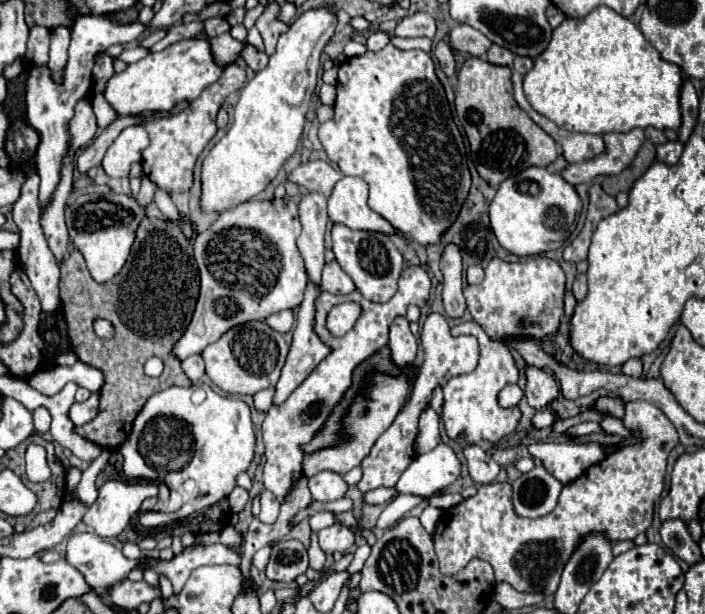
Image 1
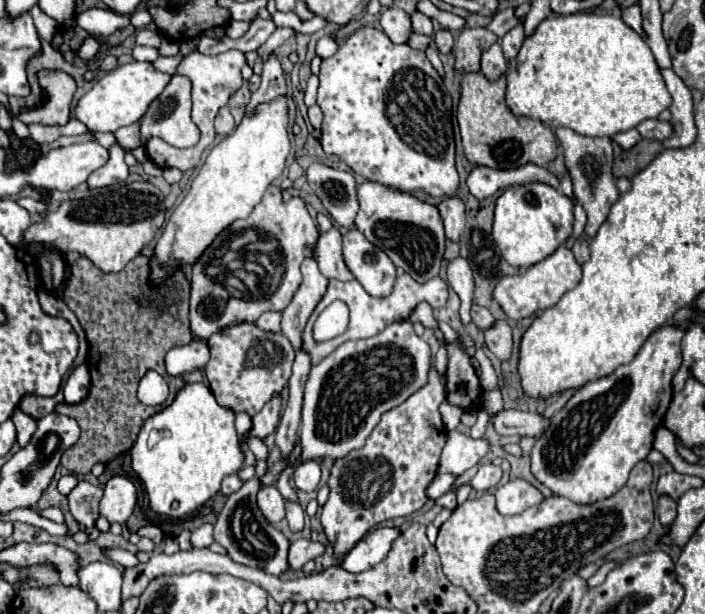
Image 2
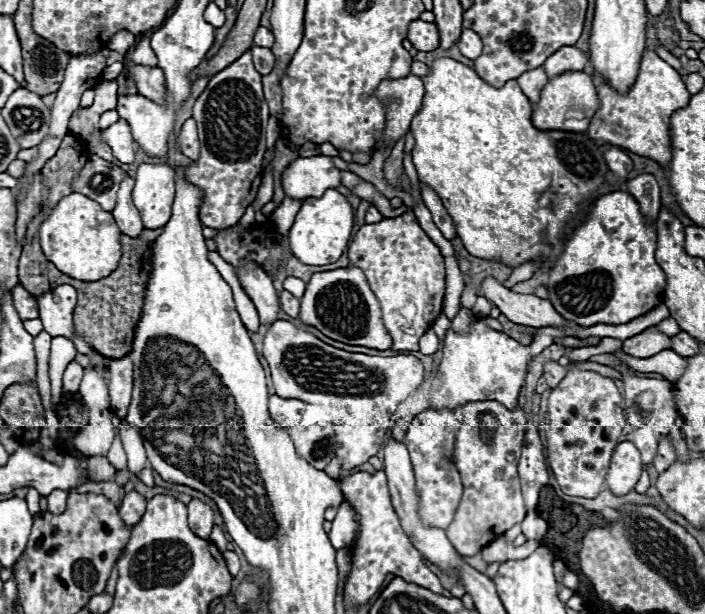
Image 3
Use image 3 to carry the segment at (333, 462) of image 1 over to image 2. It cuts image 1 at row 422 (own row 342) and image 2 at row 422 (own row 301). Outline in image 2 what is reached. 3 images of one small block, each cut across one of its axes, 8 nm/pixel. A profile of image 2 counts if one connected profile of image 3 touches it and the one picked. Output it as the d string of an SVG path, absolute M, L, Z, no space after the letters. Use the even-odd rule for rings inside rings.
M406 320L390 324L388 328L384 328L380 334L372 338L348 340L340 344L330 356L326 356L320 364L312 366L310 370L304 390L304 406L302 406L302 422L300 422L302 454L294 462L294 466L314 458L326 458L326 456L342 458L350 450L360 448L386 410L400 406L408 396L412 396L416 390L420 390L426 384L430 366L432 366L430 346L420 336L414 334L412 324Z

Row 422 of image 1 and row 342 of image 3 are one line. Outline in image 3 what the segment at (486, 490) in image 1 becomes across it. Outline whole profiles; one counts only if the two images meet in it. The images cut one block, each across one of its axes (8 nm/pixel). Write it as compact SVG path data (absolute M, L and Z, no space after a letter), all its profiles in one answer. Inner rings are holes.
M648 328L642 334L636 334L628 340L624 340L622 350L626 354L632 354L632 356L654 356L662 350L668 350L670 346L672 346L672 342L670 342L668 336L660 334L654 328Z

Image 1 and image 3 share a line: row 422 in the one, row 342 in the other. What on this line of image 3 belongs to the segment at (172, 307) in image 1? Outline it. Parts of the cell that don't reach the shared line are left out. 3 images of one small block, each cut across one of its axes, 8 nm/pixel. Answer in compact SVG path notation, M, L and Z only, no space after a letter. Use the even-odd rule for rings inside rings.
M144 230L140 238L128 238L122 236L122 258L118 268L108 276L98 282L82 282L68 278L66 274L60 274L52 262L48 264L48 278L50 286L60 286L60 284L70 284L78 292L78 304L74 310L74 330L76 336L84 338L94 350L108 358L122 358L132 350L132 340L134 340L134 328L140 320L142 314L142 304L144 304L144 288L148 282L148 276L152 272L152 242L162 234L162 230Z

